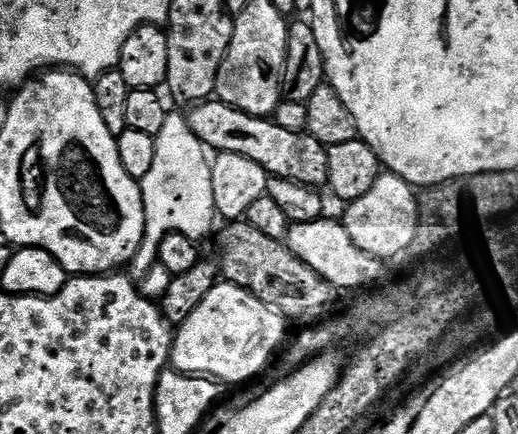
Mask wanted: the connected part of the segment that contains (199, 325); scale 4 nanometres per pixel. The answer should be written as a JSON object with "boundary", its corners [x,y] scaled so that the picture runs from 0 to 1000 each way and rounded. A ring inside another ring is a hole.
{"boundary":[[[431,645],[336,763],[328,841],[351,862],[388,862],[431,885],[477,880],[521,839],[531,813],[531,823],[541,813],[556,776],[554,751],[556,735],[539,717],[473,664]]]}

